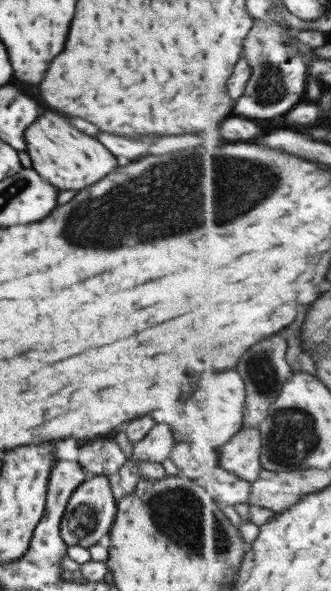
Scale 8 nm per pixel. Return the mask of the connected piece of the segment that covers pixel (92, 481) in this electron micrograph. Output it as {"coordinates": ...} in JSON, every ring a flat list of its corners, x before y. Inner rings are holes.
{"coordinates":[[92,475,76,487,71,495,60,523,60,534,67,546,91,547,109,534,112,529,117,507,106,475]]}

